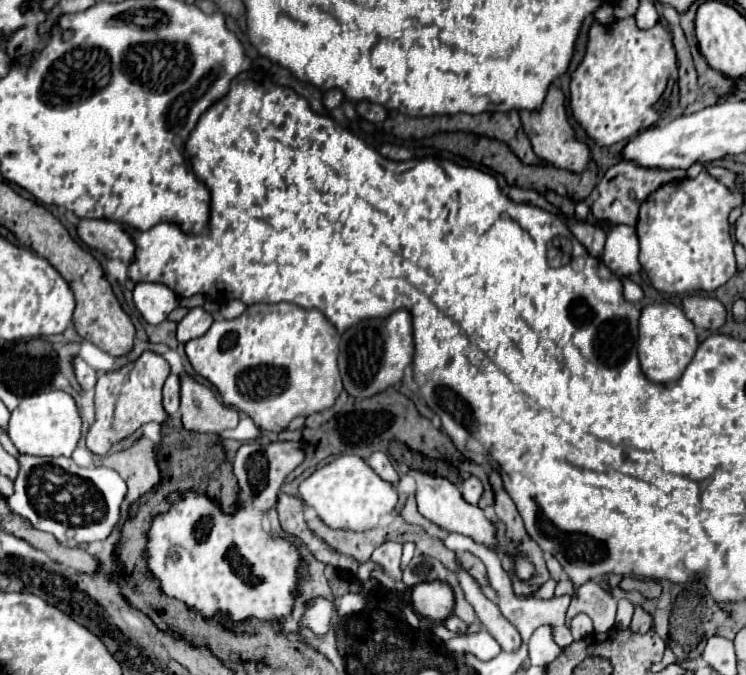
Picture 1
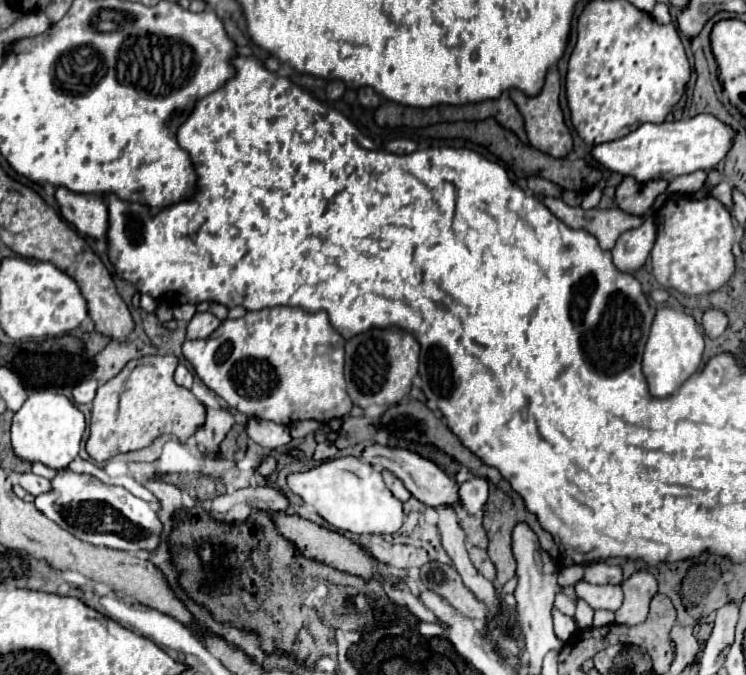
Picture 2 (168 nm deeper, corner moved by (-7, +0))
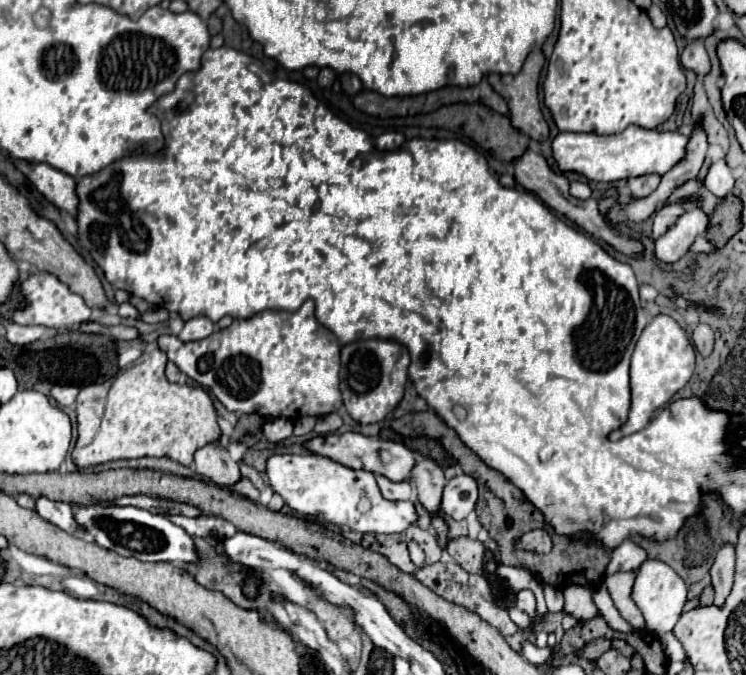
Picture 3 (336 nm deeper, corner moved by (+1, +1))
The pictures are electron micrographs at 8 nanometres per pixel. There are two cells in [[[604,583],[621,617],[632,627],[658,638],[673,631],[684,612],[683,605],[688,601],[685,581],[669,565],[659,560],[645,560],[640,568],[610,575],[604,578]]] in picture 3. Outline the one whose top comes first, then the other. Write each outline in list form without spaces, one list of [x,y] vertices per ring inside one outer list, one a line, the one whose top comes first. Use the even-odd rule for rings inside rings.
[[[645,560],[638,571],[633,585],[633,599],[645,620],[645,632],[651,633],[654,637],[662,637],[663,634],[673,631],[679,622],[684,612],[683,605],[688,601],[688,586],[675,570],[659,560]]]
[[[638,569],[615,573],[610,575],[610,577],[604,578],[604,583],[621,617],[623,617],[627,623],[630,623],[632,627],[645,630],[645,620],[632,596],[633,585],[638,573]]]

